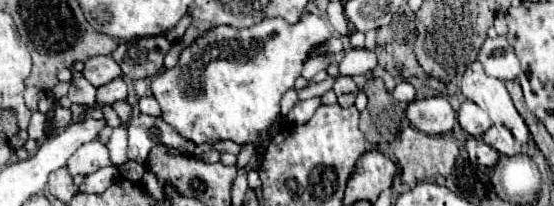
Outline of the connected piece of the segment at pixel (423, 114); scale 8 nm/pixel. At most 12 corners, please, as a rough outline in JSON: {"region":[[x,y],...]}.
{"region":[[446,97],[414,99],[406,117],[430,135],[448,133],[456,111]]}

